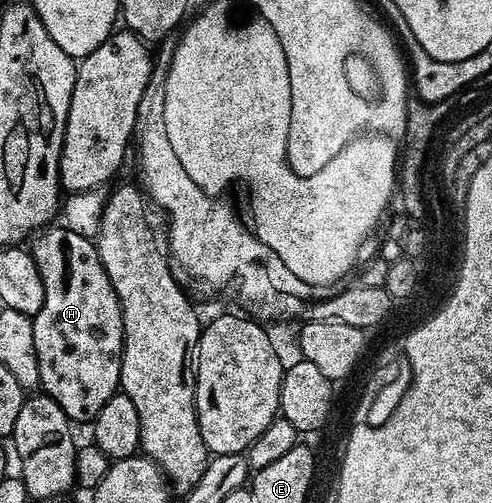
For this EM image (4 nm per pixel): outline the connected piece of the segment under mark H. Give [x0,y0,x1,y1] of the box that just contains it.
[32,226,122,421]

